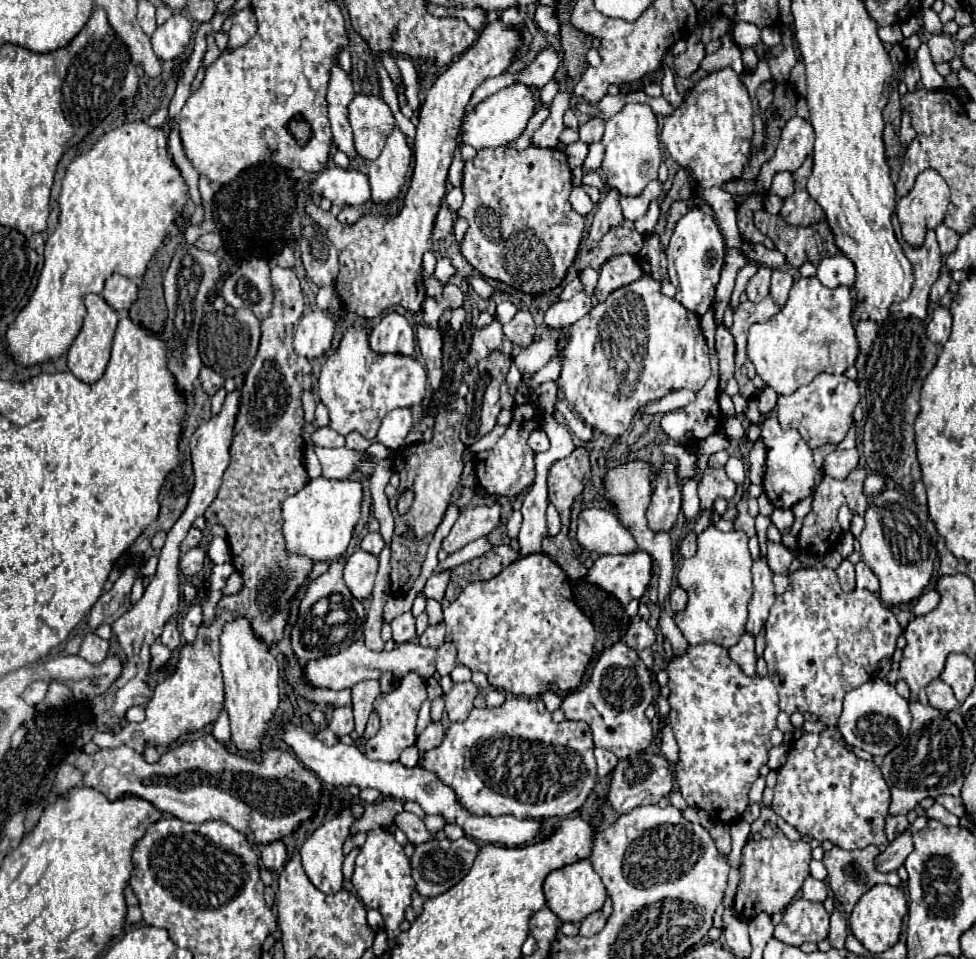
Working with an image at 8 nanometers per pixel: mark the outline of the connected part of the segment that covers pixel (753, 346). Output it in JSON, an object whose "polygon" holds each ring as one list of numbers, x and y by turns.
{"polygon":[[817,276,799,278,779,314,749,328,747,356,767,386,771,386,777,394,789,396,799,386,809,384,821,372,843,374,855,364,859,344,851,314,853,298,847,286,827,288]]}

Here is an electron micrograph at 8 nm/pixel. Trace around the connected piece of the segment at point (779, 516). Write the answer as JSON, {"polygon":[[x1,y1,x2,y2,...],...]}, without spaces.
{"polygon":[[775,508,773,514,771,514,771,520,773,524,777,526,777,530,783,534,783,532,789,532,791,530,791,524,793,524,793,512,791,510,785,510,785,508]]}

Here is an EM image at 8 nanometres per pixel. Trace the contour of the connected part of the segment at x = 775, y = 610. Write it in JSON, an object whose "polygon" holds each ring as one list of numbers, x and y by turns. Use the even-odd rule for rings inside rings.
{"polygon":[[803,568,791,572,785,594,777,596,775,604,771,606,765,630,767,630,767,646,763,656,769,668,769,678,777,686,781,710,787,714,811,712,825,726,837,724,841,716,843,696,855,686,861,686,863,682,875,676,877,664,893,656,897,638,903,634,903,628,899,626,895,614,883,602,879,602,879,598,873,592,869,590,843,592,837,574,831,568],[835,656,841,658,843,664,839,672,835,670,829,672,827,660]]}

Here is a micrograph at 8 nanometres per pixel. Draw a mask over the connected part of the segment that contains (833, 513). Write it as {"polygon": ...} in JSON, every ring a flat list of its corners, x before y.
{"polygon":[[855,468,845,480,835,480,831,476,825,476,817,488,817,494,813,498,813,508,811,512,805,516,803,520,803,528,797,536,797,542,799,542,799,548,807,554,813,554,813,556,823,556,825,552,829,552,837,542,839,542,839,536,841,536,841,526,837,522,837,510,847,504,851,508,853,514,865,514,867,510,867,496,863,494,863,480,865,480,867,472,863,468]]}

